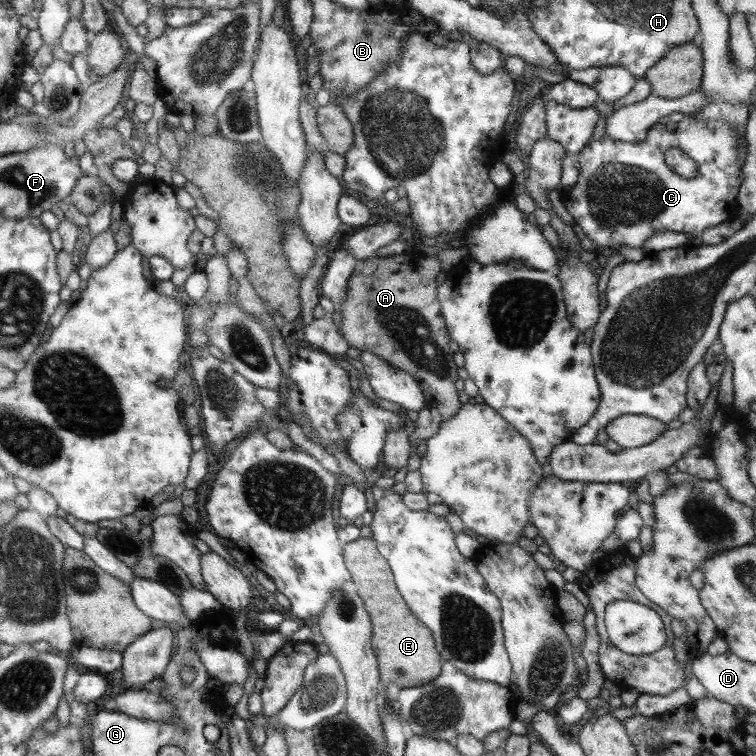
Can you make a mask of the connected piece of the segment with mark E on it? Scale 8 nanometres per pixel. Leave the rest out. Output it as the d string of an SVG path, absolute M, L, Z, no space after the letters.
M358 538L345 547L345 560L358 597L365 601L373 622L372 645L381 663L382 685L386 688L420 687L429 684L441 674L444 658L438 652L433 633L414 616L408 602L397 588L396 578L390 572L388 561L377 549L373 538Z

